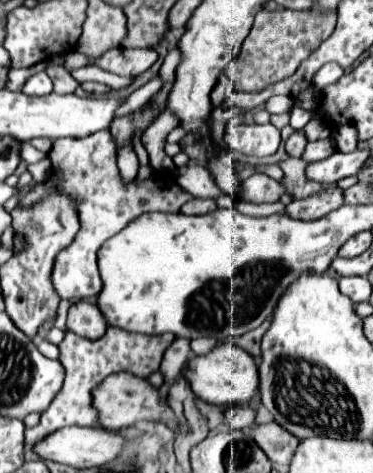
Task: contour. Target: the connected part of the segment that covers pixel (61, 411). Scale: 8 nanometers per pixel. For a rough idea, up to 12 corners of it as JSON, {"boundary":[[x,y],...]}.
{"boundary":[[119,327],[59,343],[65,381],[25,429],[35,447],[69,425],[97,427],[93,389],[111,373],[148,378],[173,333]]}

